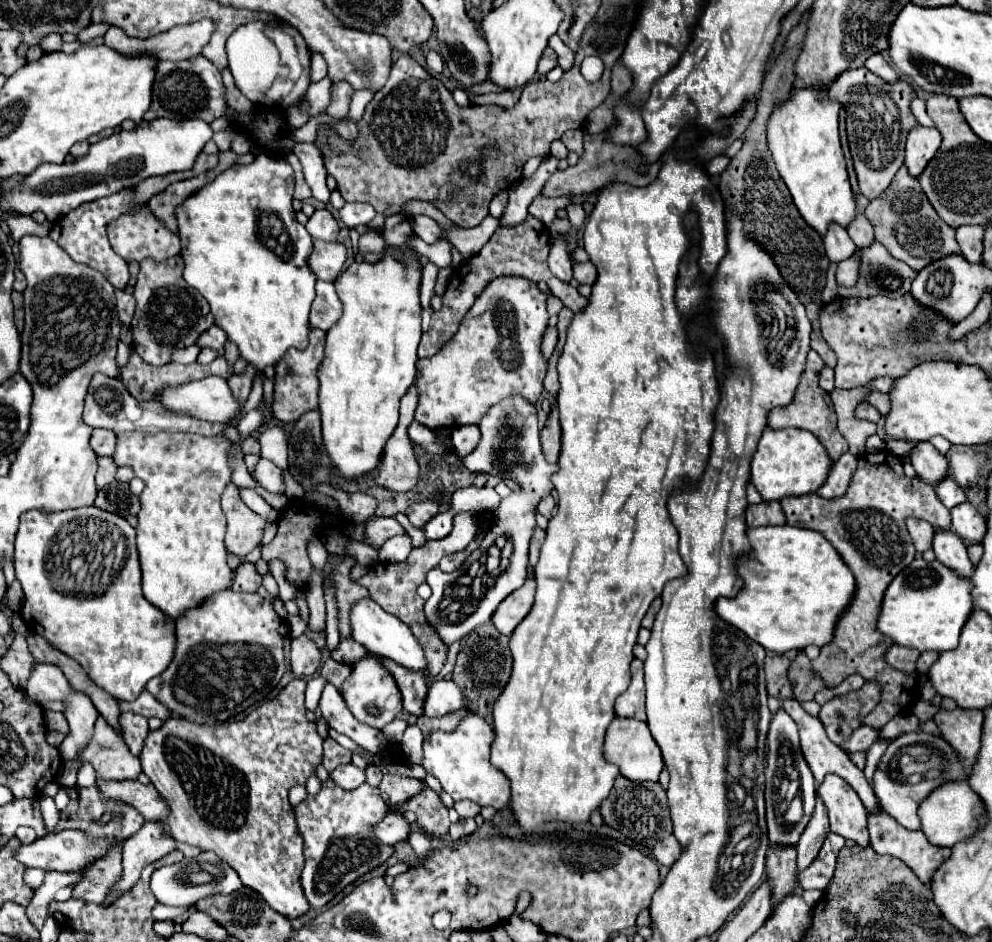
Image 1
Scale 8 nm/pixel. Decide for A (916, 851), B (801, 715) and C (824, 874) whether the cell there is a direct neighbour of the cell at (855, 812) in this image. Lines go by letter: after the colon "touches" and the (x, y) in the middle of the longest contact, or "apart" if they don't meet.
A: touches (868, 830)
B: touches (850, 786)
C: touches (838, 834)

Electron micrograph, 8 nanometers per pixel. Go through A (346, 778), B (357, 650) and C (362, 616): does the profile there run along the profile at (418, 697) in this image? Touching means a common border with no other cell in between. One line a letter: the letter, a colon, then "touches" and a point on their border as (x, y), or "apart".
A: apart
B: apart
C: touches (402, 666)

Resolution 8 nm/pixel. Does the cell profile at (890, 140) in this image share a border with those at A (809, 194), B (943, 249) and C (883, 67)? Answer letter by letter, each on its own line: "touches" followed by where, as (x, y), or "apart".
A: touches (833, 98)
B: touches (889, 184)
C: touches (879, 76)

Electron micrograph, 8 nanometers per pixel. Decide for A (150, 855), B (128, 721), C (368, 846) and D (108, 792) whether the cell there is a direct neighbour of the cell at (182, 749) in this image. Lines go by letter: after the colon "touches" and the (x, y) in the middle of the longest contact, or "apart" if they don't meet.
A: touches (169, 832)
B: touches (144, 744)
C: touches (303, 857)
D: touches (161, 799)

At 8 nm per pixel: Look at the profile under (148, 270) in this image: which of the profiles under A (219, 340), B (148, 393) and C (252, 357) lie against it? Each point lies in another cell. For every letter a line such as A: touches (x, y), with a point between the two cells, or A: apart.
A: touches (203, 332)
B: touches (147, 362)
C: touches (196, 289)

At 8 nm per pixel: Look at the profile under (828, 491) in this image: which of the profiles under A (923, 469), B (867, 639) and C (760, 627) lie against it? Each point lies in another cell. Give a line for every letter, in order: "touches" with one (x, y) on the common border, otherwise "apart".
A: apart
B: touches (847, 488)
C: apart

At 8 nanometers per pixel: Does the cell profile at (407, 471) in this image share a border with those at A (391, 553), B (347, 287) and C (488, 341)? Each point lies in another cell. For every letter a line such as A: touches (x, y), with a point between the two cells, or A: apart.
A: apart
B: touches (395, 427)
C: touches (416, 401)

